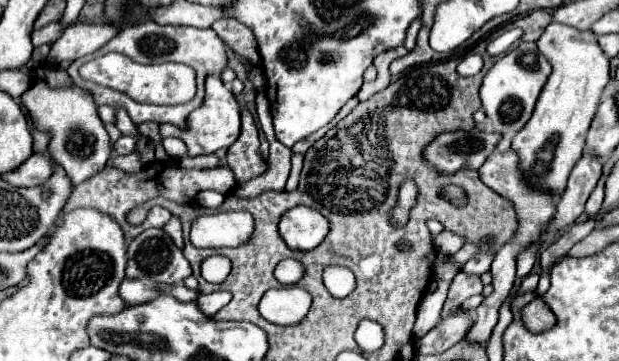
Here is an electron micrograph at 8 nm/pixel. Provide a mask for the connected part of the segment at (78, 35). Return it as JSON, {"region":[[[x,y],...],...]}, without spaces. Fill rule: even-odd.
{"region":[[[77,24],[77,26],[69,26],[63,36],[55,42],[55,46],[51,46],[51,54],[47,56],[49,64],[61,64],[63,60],[77,60],[83,58],[85,54],[91,54],[95,50],[99,50],[107,40],[111,40],[115,34],[119,32],[119,28],[109,26],[109,24]]]}

